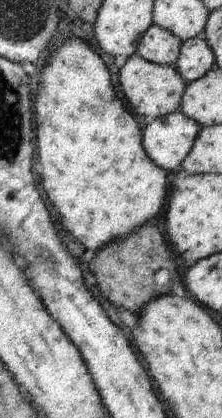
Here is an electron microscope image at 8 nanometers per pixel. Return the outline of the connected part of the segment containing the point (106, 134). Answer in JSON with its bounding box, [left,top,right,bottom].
[33,38,173,252]

